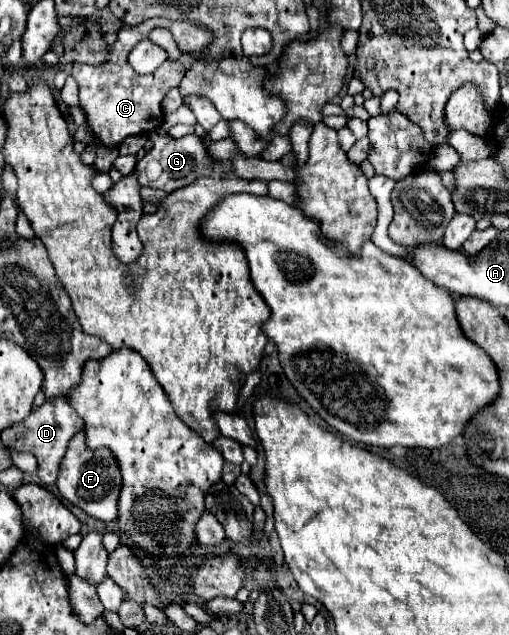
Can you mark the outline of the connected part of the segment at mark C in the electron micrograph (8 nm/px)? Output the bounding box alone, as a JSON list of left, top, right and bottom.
[72,19,186,147]

